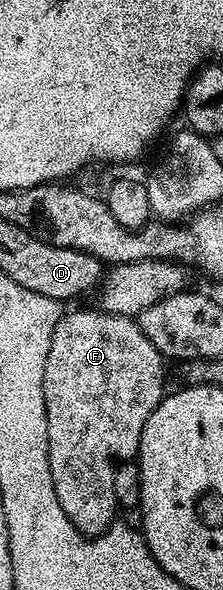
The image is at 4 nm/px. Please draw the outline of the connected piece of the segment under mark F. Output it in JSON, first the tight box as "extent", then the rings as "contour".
{"extent":[42,309,166,537],"contour":[[[99,309],[72,311],[69,315],[67,312],[61,314],[50,337],[50,353],[46,357],[42,381],[50,477],[54,481],[54,493],[58,497],[58,505],[62,505],[62,513],[66,513],[66,517],[70,517],[73,525],[86,537],[102,534],[117,518],[114,497],[117,461],[137,458],[142,429],[166,394],[164,366],[164,356],[150,345],[139,322],[126,315],[111,315]]]}

